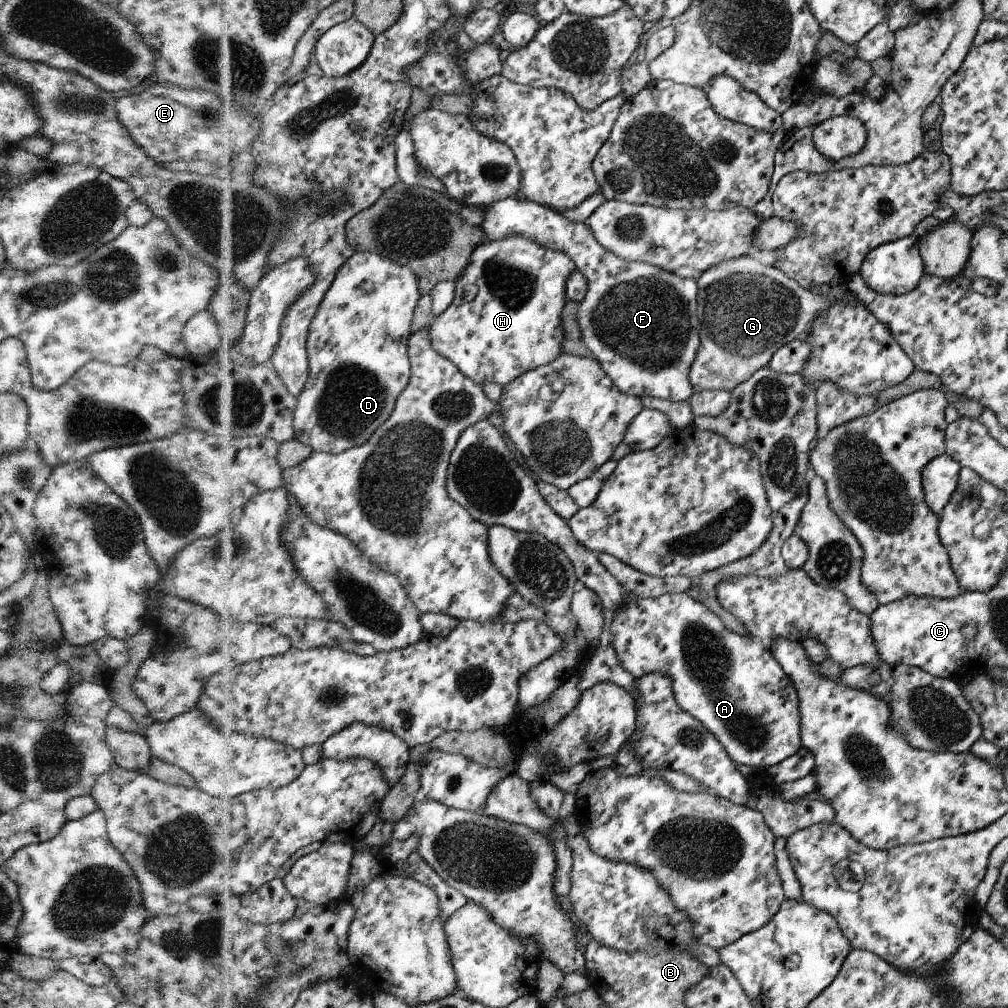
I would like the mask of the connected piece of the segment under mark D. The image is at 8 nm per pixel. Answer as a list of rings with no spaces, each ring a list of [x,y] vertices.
[[[357,252],[338,272],[337,280],[334,281],[332,288],[326,295],[318,312],[317,319],[311,327],[309,337],[309,356],[311,359],[311,378],[306,385],[304,392],[299,396],[299,405],[297,408],[297,417],[295,423],[297,426],[297,438],[304,444],[309,444],[315,451],[324,451],[329,453],[345,453],[351,448],[363,446],[393,417],[397,409],[397,402],[405,392],[406,388],[413,378],[413,363],[409,354],[409,341],[413,337],[413,325],[415,324],[415,314],[422,298],[420,290],[420,278],[410,266],[406,266],[394,255],[382,256],[378,252]]]

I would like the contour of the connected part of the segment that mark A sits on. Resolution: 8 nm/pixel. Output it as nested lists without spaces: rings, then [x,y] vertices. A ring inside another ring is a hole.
[[[632,592],[627,593],[625,606],[622,606],[620,610],[614,612],[613,619],[610,634],[612,634],[614,638],[612,638],[611,645],[615,648],[614,652],[616,653],[618,662],[620,662],[620,666],[637,679],[644,677],[645,674],[654,674],[654,672],[669,675],[669,677],[673,679],[673,690],[676,692],[678,706],[681,706],[683,711],[686,711],[688,714],[693,715],[695,719],[698,719],[706,730],[712,732],[712,734],[720,740],[722,747],[728,752],[733,762],[736,762],[738,765],[747,764],[748,766],[754,766],[756,768],[763,767],[765,772],[767,768],[772,768],[774,765],[780,764],[787,758],[793,757],[794,754],[803,747],[801,740],[801,698],[797,692],[797,687],[793,679],[785,673],[785,669],[781,663],[773,657],[773,653],[760,639],[756,639],[754,636],[748,634],[740,635],[727,629],[725,624],[715,613],[710,611],[699,601],[692,599],[686,592],[663,594],[656,598],[638,598],[638,594],[632,594]]]

